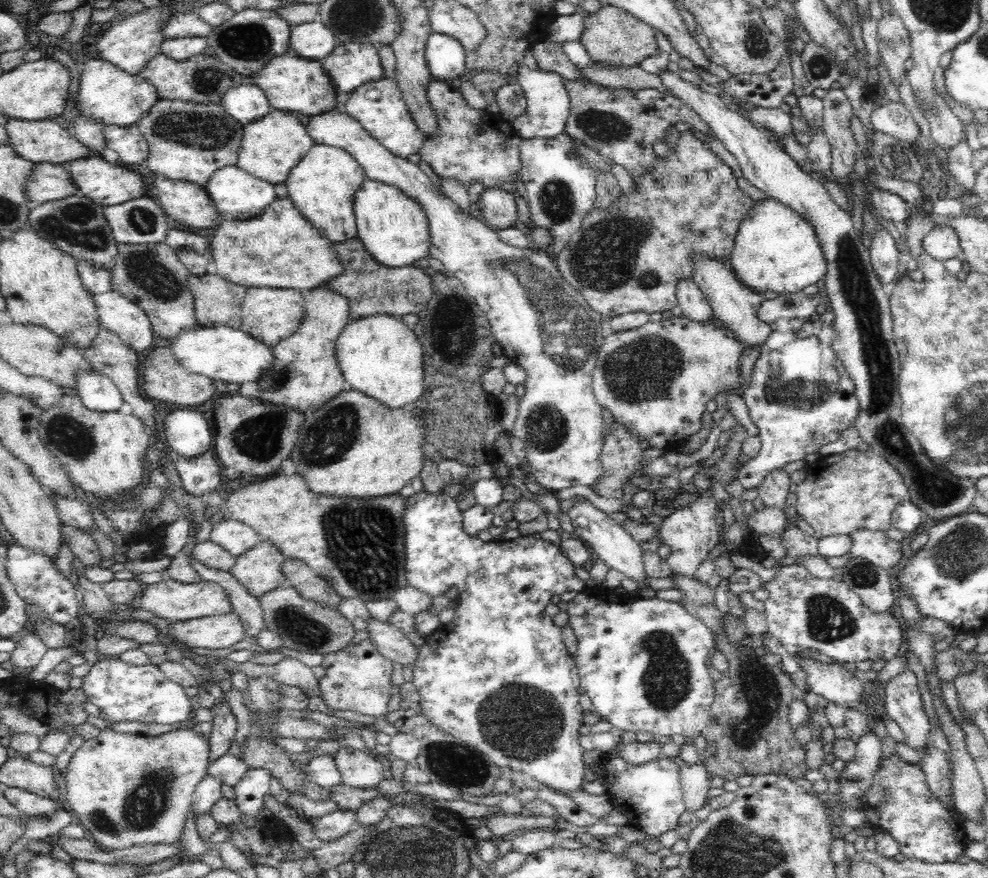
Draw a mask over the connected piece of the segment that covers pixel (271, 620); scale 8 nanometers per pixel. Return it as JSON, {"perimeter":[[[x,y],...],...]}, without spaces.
{"perimeter":[[[290,584],[263,594],[259,601],[264,613],[264,628],[280,635],[286,648],[325,655],[342,650],[356,636],[354,625],[338,608],[302,598]]]}

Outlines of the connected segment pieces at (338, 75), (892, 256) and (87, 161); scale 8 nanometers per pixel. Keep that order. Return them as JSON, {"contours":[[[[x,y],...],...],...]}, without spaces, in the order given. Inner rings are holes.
{"contours":[[[[346,41],[320,60],[330,81],[342,92],[354,92],[366,81],[382,78],[379,52],[372,45]]],[[[880,225],[877,226],[876,233],[872,238],[869,254],[876,277],[882,281],[883,285],[890,284],[896,280],[899,274],[899,250],[894,238]]],[[[88,156],[66,164],[72,180],[76,183],[79,192],[84,193],[86,198],[98,202],[101,206],[116,206],[124,204],[128,200],[138,199],[146,194],[146,182],[144,176],[128,168],[111,164],[101,156]]]]}

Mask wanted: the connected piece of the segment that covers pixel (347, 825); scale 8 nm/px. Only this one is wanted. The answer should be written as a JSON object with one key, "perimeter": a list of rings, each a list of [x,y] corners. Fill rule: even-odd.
{"perimeter":[[[334,810],[320,820],[314,826],[314,835],[322,842],[332,842],[352,832],[356,825],[356,812],[353,810]]]}

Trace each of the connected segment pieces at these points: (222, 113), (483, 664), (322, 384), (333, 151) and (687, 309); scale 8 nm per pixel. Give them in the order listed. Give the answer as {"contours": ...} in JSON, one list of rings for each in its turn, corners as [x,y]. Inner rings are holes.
{"contours":[[[[159,98],[137,125],[149,146],[148,168],[158,176],[203,187],[216,170],[237,164],[242,126],[221,104]]],[[[421,491],[409,496],[405,502],[404,508],[404,548],[405,548],[405,569],[408,585],[429,594],[429,596],[443,595],[448,588],[456,586],[459,591],[458,622],[455,620],[442,624],[441,628],[436,630],[432,636],[425,637],[425,643],[419,646],[418,658],[413,664],[413,683],[418,690],[420,699],[419,706],[421,714],[436,726],[444,734],[448,734],[458,739],[464,746],[471,749],[480,750],[486,760],[494,762],[500,768],[508,767],[512,771],[524,773],[530,778],[538,781],[541,785],[549,786],[563,795],[566,792],[582,790],[584,781],[585,762],[581,744],[579,743],[578,730],[583,725],[585,712],[579,708],[580,678],[575,663],[575,657],[568,652],[562,633],[552,617],[546,615],[546,605],[550,603],[550,598],[554,594],[562,594],[568,590],[584,591],[586,590],[585,581],[578,578],[574,564],[566,557],[560,545],[556,546],[550,541],[535,538],[534,535],[520,535],[517,539],[511,541],[493,540],[482,541],[480,538],[472,536],[463,529],[463,511],[459,509],[456,498],[448,496],[446,493],[428,493]]],[[[324,285],[302,292],[304,297],[304,318],[294,334],[273,347],[272,366],[256,382],[262,388],[262,400],[289,409],[306,410],[308,406],[320,408],[346,389],[336,358],[336,342],[342,329],[350,320],[349,302]]],[[[314,143],[304,158],[292,167],[285,184],[287,196],[294,202],[299,213],[322,238],[328,238],[332,244],[337,245],[357,237],[354,195],[366,177],[360,163],[347,150]]],[[[693,280],[680,282],[675,295],[677,304],[682,308],[684,316],[689,319],[704,322],[714,315],[706,296]]]]}

